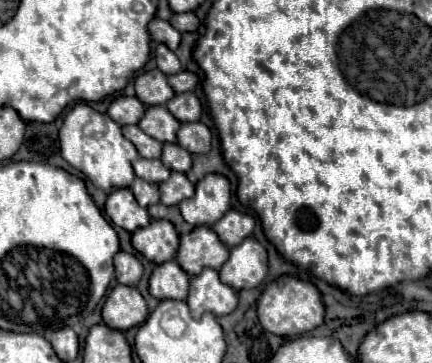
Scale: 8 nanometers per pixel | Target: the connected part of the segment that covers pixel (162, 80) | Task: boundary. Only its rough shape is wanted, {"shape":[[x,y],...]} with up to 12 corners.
{"shape":[[159,69],[135,79],[145,105],[165,105],[175,95]]}

